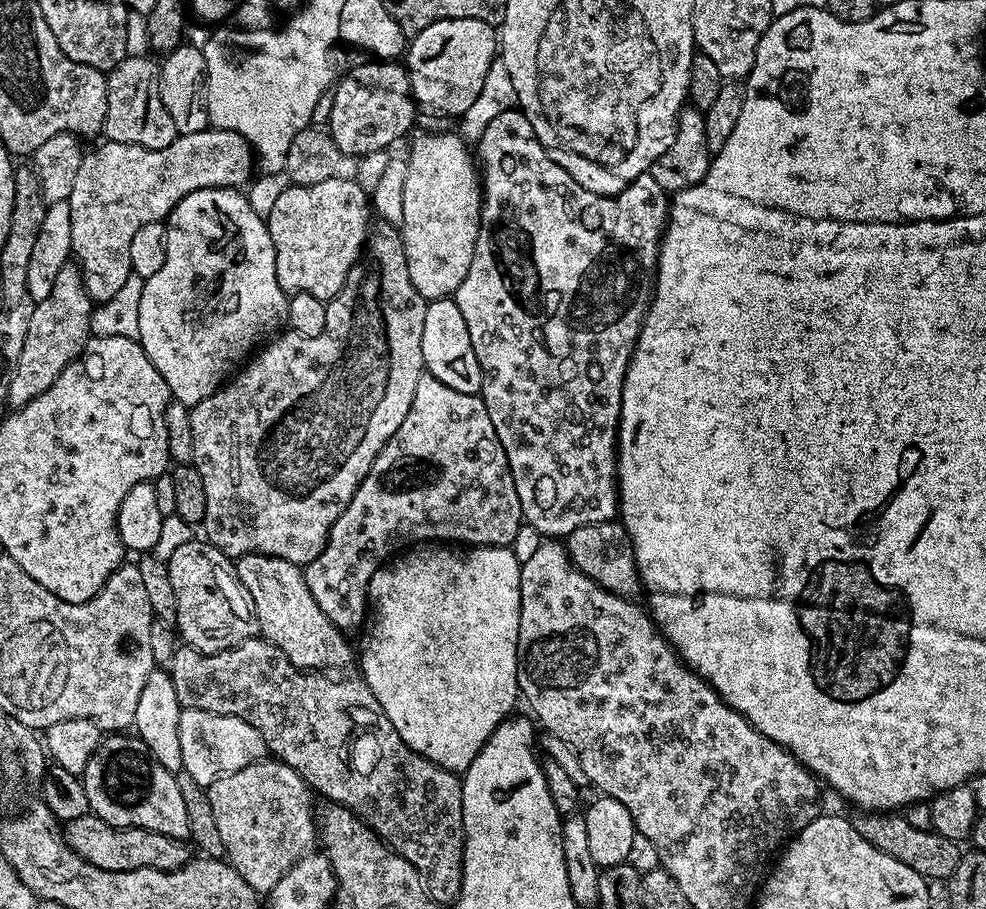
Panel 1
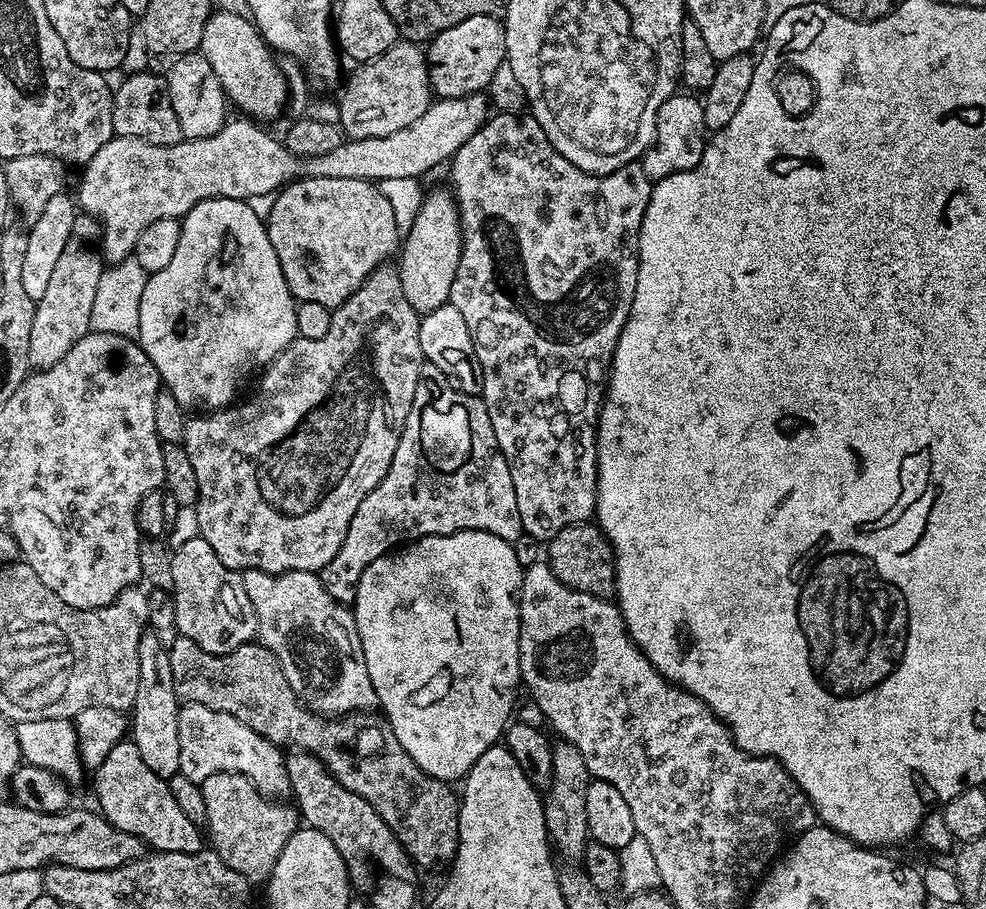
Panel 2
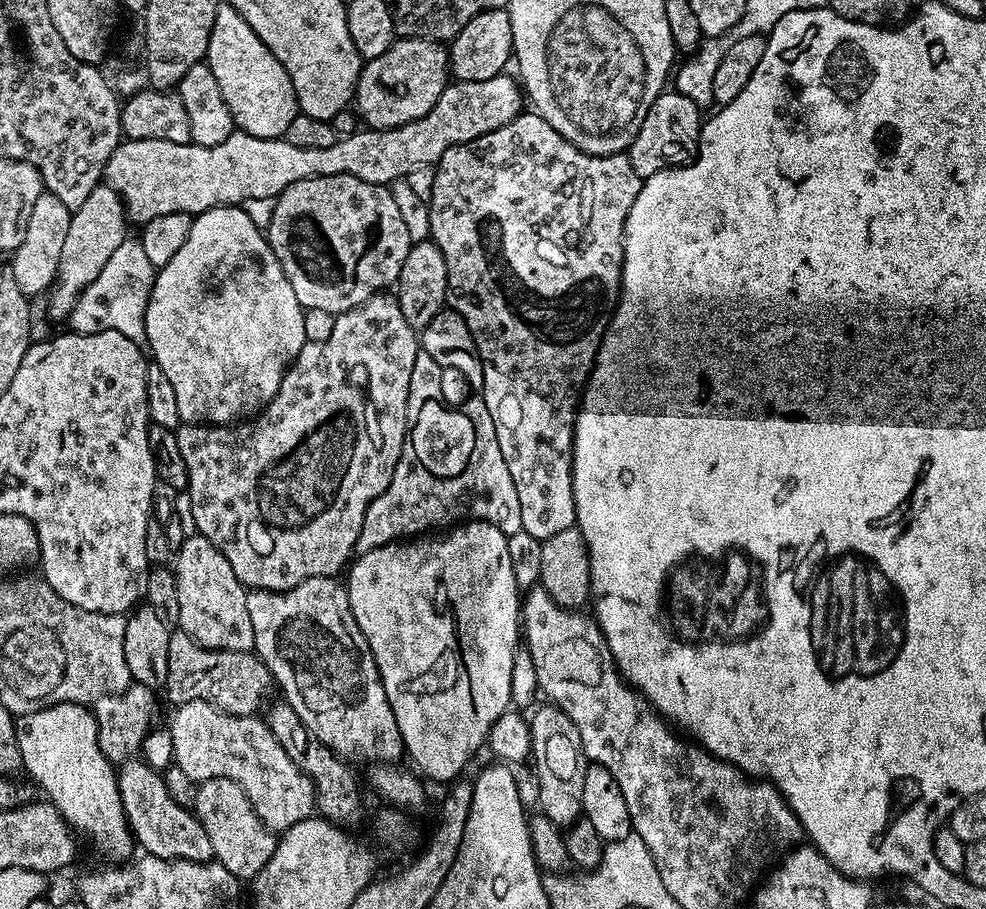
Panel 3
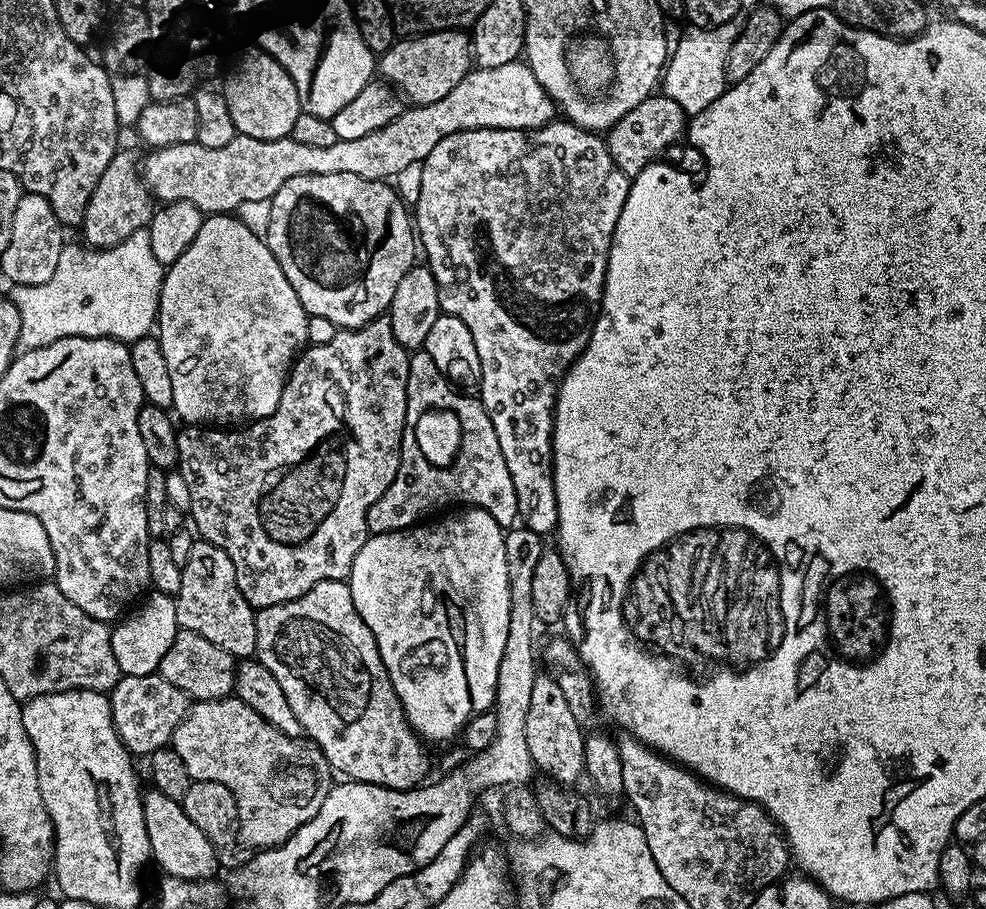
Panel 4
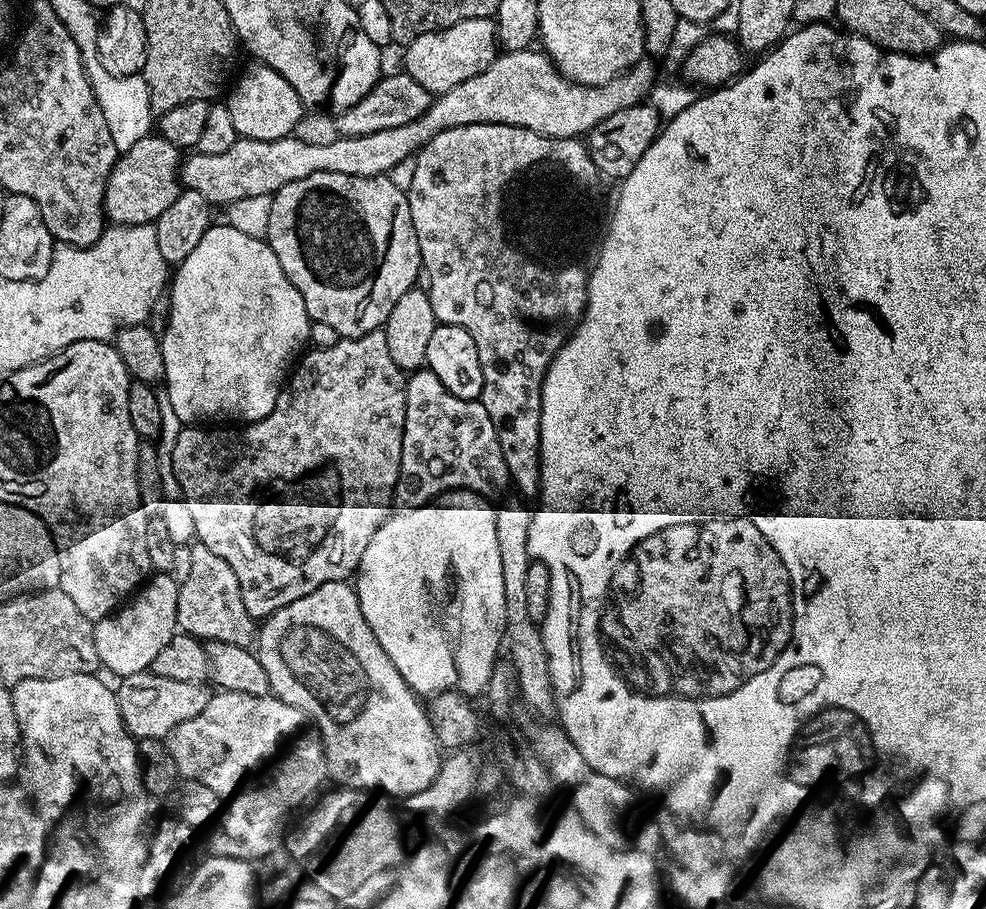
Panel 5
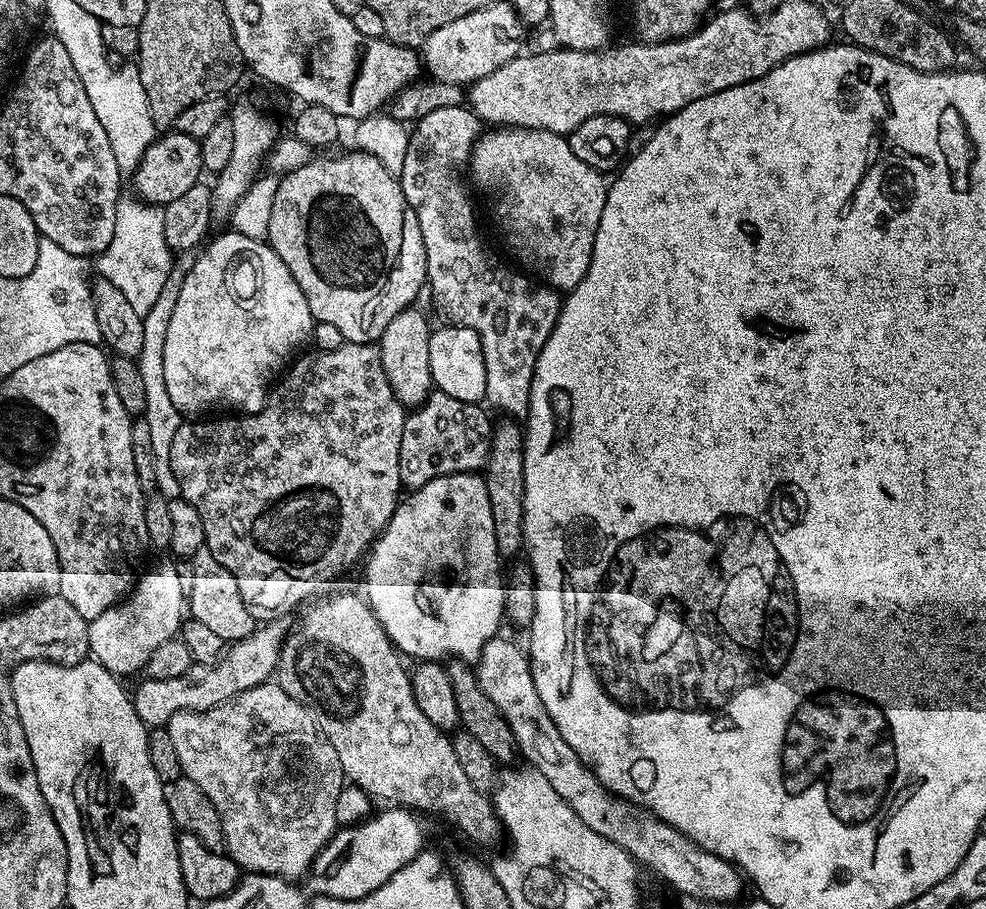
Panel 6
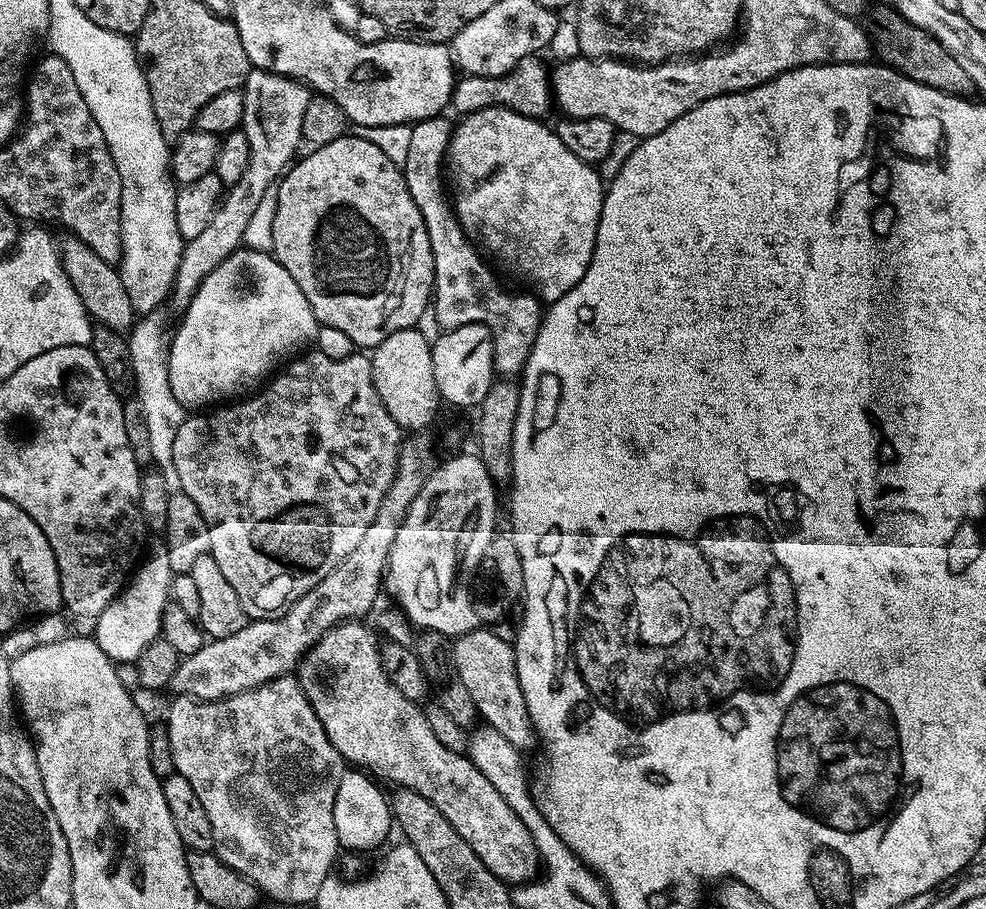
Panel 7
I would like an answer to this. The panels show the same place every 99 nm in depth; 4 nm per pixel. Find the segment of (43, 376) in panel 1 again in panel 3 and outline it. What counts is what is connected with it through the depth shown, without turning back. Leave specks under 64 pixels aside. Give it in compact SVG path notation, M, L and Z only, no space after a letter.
M101 182L94 190L90 190L90 198L86 198L82 206L75 208L70 218L70 230L66 230L56 281L46 296L50 319L67 321L86 286L90 286L90 282L94 282L94 278L102 274L102 266L110 262L114 250L118 250L118 246L129 239L128 228L130 229L130 221L124 210L124 201L114 189L107 182Z

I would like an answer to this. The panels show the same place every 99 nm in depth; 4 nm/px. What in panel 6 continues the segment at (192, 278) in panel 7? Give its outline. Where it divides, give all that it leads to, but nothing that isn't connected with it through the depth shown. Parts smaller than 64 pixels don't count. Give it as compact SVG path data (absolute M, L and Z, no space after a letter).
M240 98L229 107L228 119L233 127L233 157L224 170L215 175L212 182L212 218L224 220L236 208L236 203L255 187L261 168L268 153L280 138L275 122L268 116L262 116L257 106L248 98Z

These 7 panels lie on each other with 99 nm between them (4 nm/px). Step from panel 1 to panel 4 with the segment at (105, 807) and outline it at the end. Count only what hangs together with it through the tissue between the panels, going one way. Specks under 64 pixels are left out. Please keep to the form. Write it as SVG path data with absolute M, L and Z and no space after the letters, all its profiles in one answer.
M155 790L143 793L144 797L144 821L146 832L150 838L150 850L152 860L161 869L163 875L174 878L186 878L187 880L210 880L217 875L220 868L220 858L216 847L186 818L186 810L181 801L174 798L166 798L166 794Z

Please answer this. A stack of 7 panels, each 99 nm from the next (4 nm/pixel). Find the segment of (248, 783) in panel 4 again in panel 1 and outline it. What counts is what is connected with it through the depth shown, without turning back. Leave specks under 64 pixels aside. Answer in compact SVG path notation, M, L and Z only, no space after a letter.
M181 708L178 735L179 745L182 746L182 771L190 774L194 782L205 786L213 784L223 773L237 772L266 756L262 734L258 734L250 722L242 722L242 718Z

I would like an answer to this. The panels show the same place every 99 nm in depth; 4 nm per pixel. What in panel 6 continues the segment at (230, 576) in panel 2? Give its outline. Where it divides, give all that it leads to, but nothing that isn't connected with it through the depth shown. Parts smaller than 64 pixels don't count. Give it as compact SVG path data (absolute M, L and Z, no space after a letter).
M207 546L198 549L190 561L194 570L194 586L186 593L186 608L191 619L202 622L213 634L218 634L225 642L246 638L258 626L258 621L250 614L246 602L242 602L242 590L238 590L238 581L234 574L210 554Z

